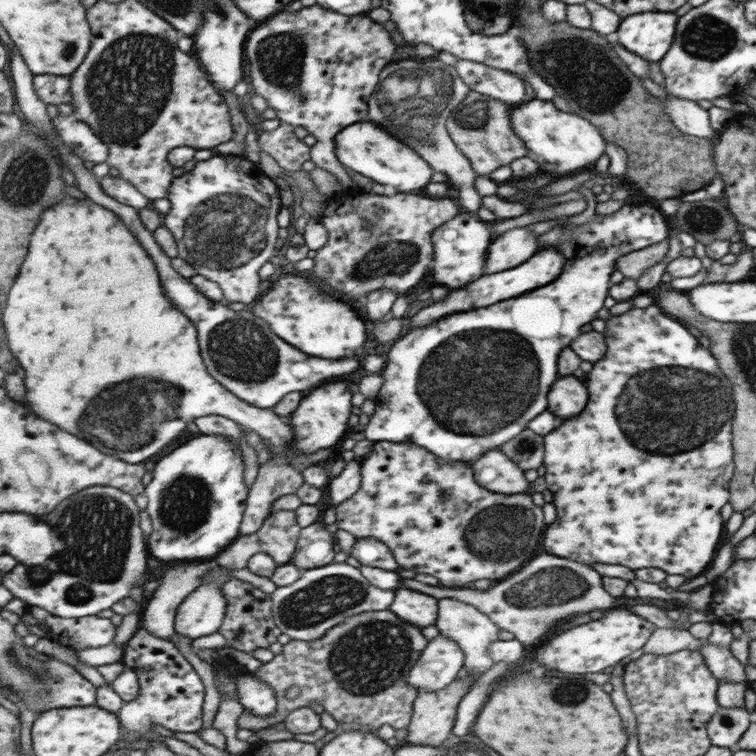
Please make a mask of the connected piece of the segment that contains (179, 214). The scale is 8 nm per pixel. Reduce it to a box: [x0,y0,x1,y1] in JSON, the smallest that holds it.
[161,154,282,307]

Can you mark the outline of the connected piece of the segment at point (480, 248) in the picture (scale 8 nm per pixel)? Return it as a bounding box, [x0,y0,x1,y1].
[431,212,491,288]

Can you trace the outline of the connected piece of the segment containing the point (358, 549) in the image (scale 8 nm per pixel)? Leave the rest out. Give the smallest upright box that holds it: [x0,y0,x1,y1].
[349,538,398,570]

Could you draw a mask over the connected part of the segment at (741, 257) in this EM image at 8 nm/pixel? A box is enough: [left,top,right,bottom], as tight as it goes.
[703,244,755,283]

